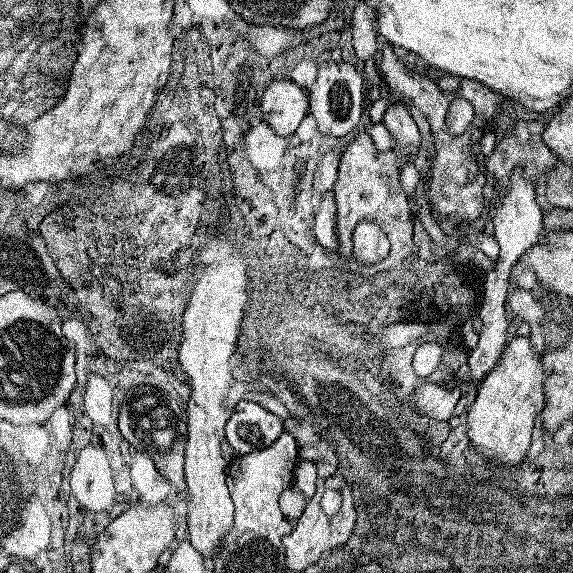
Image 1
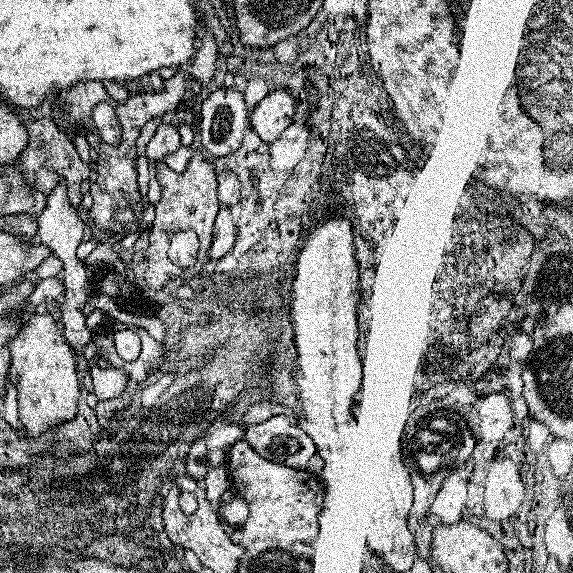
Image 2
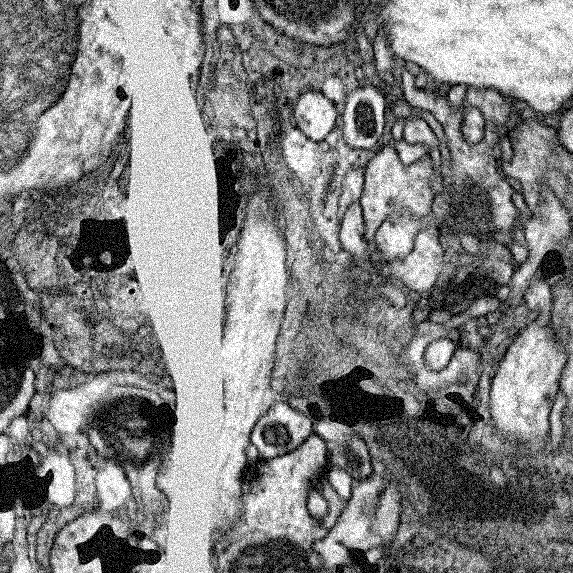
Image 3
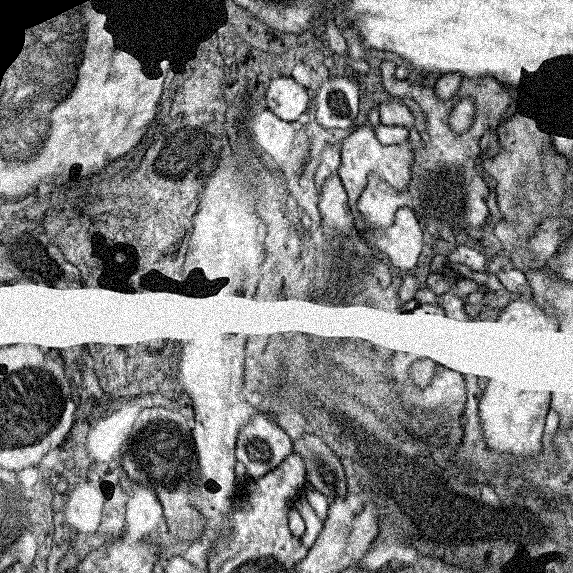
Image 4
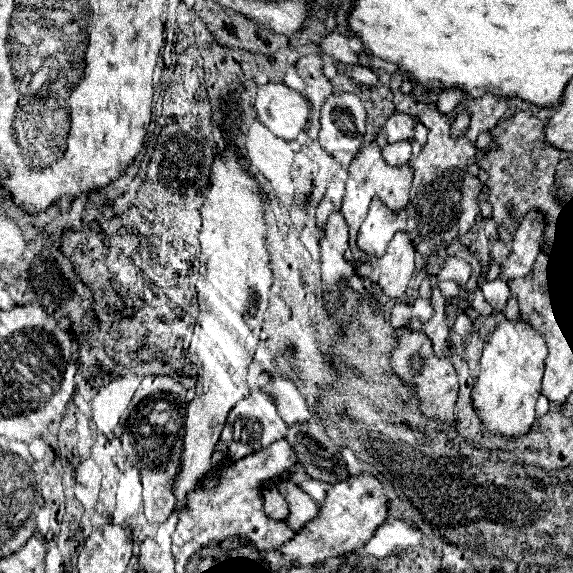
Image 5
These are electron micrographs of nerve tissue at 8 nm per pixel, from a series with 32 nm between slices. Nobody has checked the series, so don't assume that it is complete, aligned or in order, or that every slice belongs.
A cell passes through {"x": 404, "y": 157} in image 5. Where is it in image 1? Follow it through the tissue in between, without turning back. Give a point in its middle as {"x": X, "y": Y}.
{"x": 383, "y": 138}

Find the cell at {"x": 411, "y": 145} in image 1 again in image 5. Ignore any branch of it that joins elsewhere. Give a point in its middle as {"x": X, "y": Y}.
{"x": 400, "y": 128}

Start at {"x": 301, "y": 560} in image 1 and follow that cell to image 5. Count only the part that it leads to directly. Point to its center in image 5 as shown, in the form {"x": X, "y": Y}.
{"x": 358, "y": 506}

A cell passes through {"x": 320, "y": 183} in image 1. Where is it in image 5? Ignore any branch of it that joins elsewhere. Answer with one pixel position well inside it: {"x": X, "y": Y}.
{"x": 333, "y": 202}

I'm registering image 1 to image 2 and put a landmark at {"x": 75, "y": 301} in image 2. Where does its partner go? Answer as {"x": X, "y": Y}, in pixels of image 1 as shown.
{"x": 492, "y": 316}

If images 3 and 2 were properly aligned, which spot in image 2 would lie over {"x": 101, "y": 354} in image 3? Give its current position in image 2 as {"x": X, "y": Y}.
{"x": 460, "y": 364}

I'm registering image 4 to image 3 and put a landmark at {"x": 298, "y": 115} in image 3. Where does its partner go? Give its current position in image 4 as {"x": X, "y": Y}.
{"x": 268, "y": 98}

